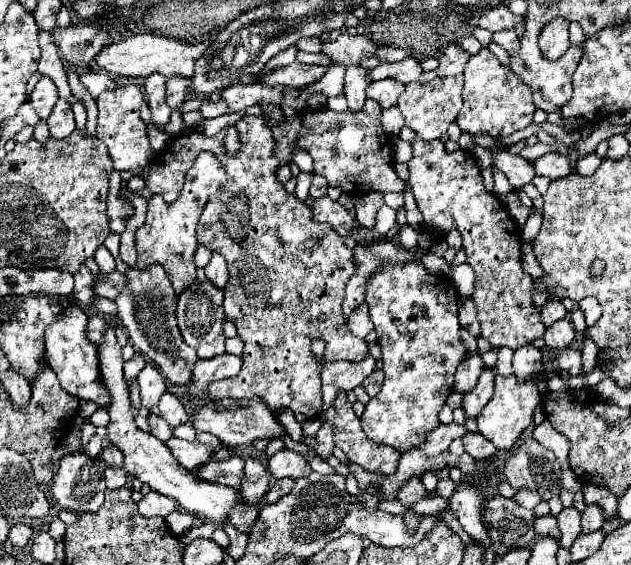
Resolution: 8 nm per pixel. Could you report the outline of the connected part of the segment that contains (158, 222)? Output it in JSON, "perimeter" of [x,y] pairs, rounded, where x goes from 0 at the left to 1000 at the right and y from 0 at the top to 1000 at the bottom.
{"perimeter":[[[319,271],[306,296],[296,306],[293,331],[287,338],[287,349],[277,359],[261,359],[255,345],[246,345],[236,352],[236,370],[233,370],[233,391],[230,398],[217,409],[214,434],[217,434],[217,476],[233,476],[242,465],[258,469],[261,483],[268,487],[268,497],[277,512],[277,522],[284,526],[300,504],[309,501],[309,465],[306,465],[306,448],[312,441],[312,388],[328,359],[328,349],[338,345],[341,338],[353,335],[360,324],[360,310],[347,281],[334,271]]]}

